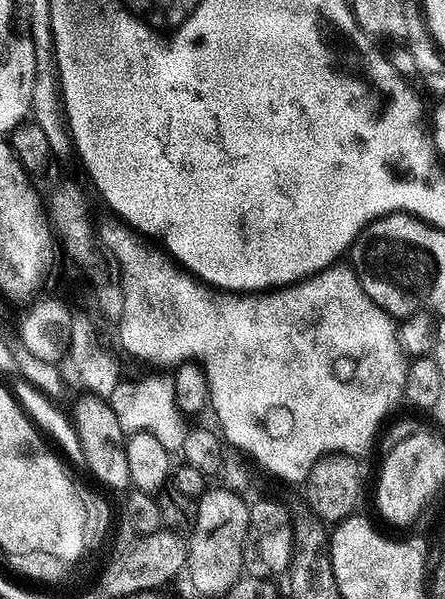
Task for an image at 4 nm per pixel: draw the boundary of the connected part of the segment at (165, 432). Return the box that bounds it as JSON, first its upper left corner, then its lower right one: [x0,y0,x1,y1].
[108,375,188,453]

